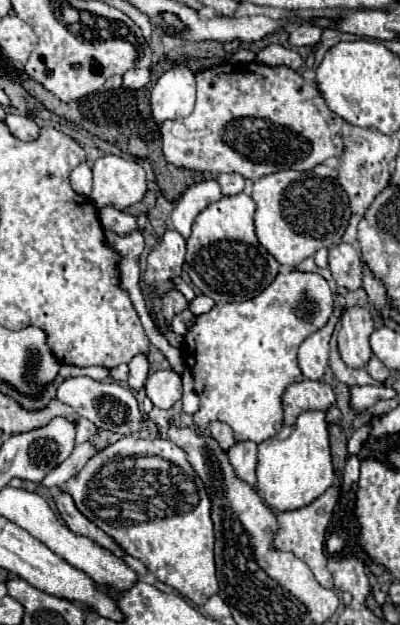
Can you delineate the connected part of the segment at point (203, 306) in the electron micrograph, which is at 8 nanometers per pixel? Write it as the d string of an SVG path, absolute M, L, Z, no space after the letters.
M197 295L193 301L189 301L189 311L193 315L201 315L201 313L207 313L211 307L213 307L213 299L205 297L205 295Z

